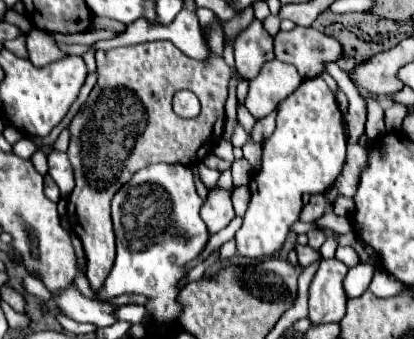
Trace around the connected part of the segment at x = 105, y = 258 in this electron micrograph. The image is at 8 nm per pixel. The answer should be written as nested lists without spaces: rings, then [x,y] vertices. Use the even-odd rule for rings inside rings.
[[[168,41],[96,51],[96,65],[98,65],[96,87],[92,89],[88,101],[82,105],[82,109],[70,123],[72,139],[68,147],[68,157],[74,167],[76,187],[68,197],[68,209],[70,209],[70,227],[80,237],[86,251],[86,259],[88,259],[86,277],[94,289],[100,289],[116,257],[114,231],[110,219],[110,201],[114,193],[118,193],[118,189],[144,165],[184,163],[190,167],[214,151],[216,143],[222,139],[224,133],[224,123],[226,123],[224,103],[228,99],[228,81],[234,69],[228,67],[224,59],[216,55],[210,55],[206,63],[194,61]],[[180,89],[190,89],[194,95],[198,95],[202,103],[202,111],[198,117],[182,119],[172,111],[172,97]]]

